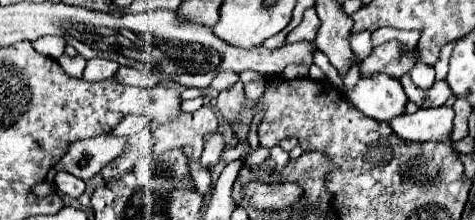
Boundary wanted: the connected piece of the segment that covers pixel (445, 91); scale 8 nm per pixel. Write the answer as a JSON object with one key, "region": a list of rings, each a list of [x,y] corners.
{"region":[[[408,73],[402,75],[400,81],[402,81],[402,87],[404,87],[408,99],[410,99],[412,103],[416,103],[418,107],[422,107],[422,109],[442,107],[442,105],[450,99],[450,95],[452,95],[452,91],[450,91],[450,87],[448,87],[446,81],[434,81],[434,85],[432,85],[428,91],[418,89],[418,87],[412,83],[412,79],[410,79]]]}

